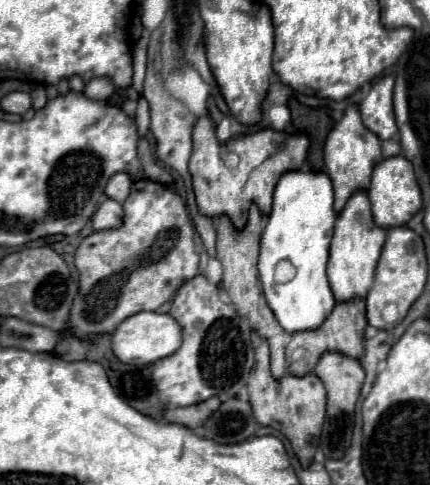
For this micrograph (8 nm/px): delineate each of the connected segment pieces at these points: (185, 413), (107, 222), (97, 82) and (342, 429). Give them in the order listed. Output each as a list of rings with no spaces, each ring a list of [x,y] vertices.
[[[209,398],[195,406],[181,408],[181,424],[189,426],[189,428],[199,428],[219,408],[219,404],[221,404],[219,398]]]
[[[107,198],[93,216],[93,230],[113,230],[119,222],[123,222],[123,206]]]
[[[91,78],[89,86],[85,86],[85,96],[93,100],[109,100],[115,92],[115,84],[111,78]]]
[[[325,352],[321,356],[321,360],[317,362],[313,374],[321,378],[325,390],[327,390],[327,420],[325,420],[325,426],[323,426],[321,450],[325,452],[327,458],[343,458],[347,448],[351,446],[353,414],[355,414],[357,398],[359,398],[363,382],[365,382],[365,372],[363,372],[359,360],[337,354],[337,352]]]

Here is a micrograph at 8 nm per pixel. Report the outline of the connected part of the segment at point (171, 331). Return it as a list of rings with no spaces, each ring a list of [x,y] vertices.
[[[139,312],[127,318],[119,324],[119,328],[113,332],[113,352],[115,356],[133,366],[145,366],[153,364],[159,358],[167,358],[175,354],[175,350],[181,346],[181,326],[171,318],[171,314],[159,314],[159,312]]]

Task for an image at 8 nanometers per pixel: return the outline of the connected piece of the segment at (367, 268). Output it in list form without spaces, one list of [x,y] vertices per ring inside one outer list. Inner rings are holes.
[[[357,192],[351,196],[351,200],[345,204],[343,212],[337,216],[335,222],[335,234],[331,240],[331,250],[329,250],[329,266],[327,266],[327,276],[329,276],[329,286],[335,296],[335,302],[343,302],[343,298],[365,298],[367,290],[373,286],[373,276],[375,276],[375,266],[385,242],[385,230],[375,226],[371,208],[369,208],[369,198],[365,192]]]

